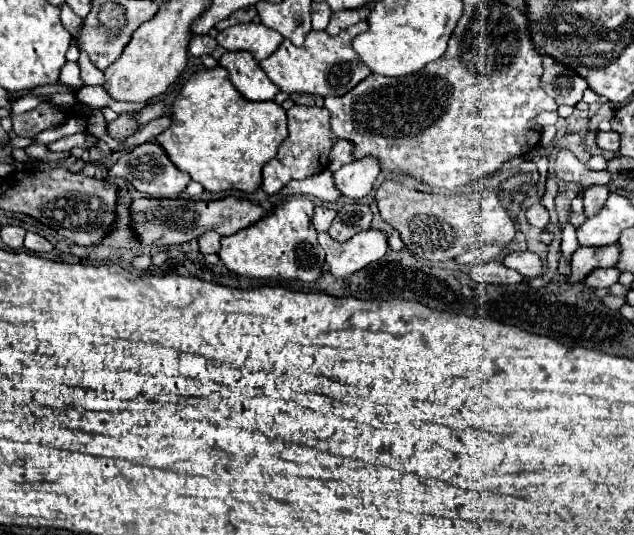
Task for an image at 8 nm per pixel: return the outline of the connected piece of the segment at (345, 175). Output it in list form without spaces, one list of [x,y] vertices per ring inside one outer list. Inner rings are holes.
[[[364,156],[334,172],[334,184],[344,196],[358,200],[372,190],[378,174],[380,174],[380,162],[374,156]]]

